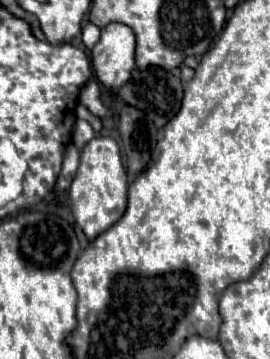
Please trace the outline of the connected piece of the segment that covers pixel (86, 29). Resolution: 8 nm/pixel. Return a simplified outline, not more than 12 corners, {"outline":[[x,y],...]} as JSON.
{"outline":[[93,22],[83,26],[83,44],[93,48],[101,34]]}

